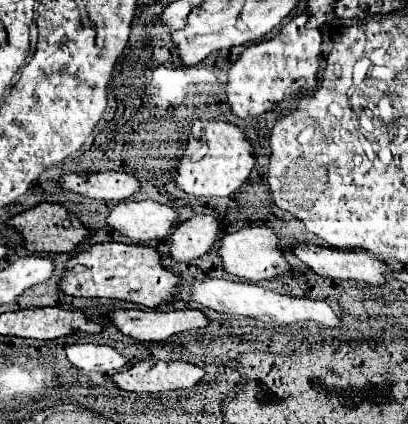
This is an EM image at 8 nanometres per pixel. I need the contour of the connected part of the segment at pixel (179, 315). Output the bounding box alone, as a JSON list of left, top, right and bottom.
[108,308,208,342]

